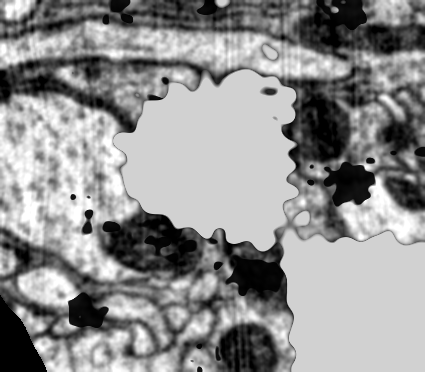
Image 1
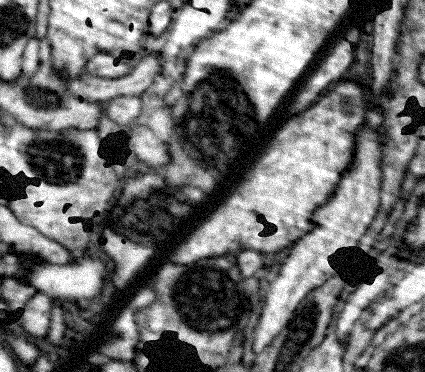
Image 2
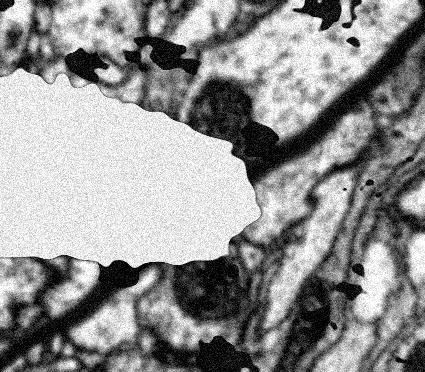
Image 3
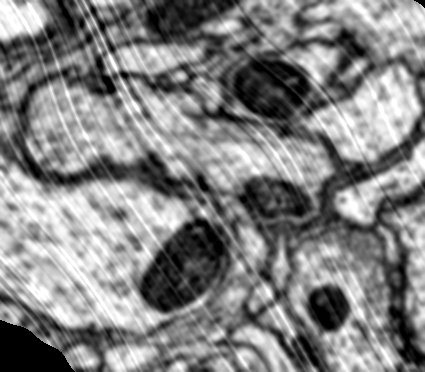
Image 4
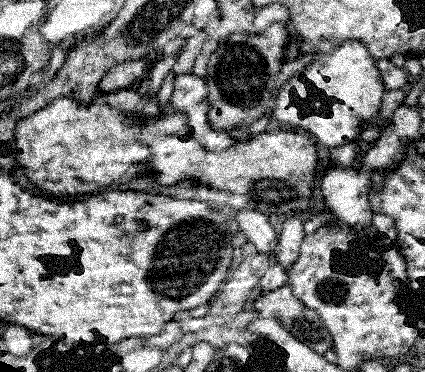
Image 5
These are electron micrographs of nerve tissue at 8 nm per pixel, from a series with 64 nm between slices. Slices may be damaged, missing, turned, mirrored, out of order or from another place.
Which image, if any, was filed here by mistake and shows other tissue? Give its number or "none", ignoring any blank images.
none

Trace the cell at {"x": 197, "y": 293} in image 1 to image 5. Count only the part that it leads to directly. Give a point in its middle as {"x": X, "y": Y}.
{"x": 260, "y": 233}

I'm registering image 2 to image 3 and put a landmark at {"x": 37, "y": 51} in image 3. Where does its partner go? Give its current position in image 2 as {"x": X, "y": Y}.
{"x": 38, "y": 40}

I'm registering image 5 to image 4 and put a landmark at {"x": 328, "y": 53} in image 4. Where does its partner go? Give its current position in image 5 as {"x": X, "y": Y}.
{"x": 284, "y": 35}

